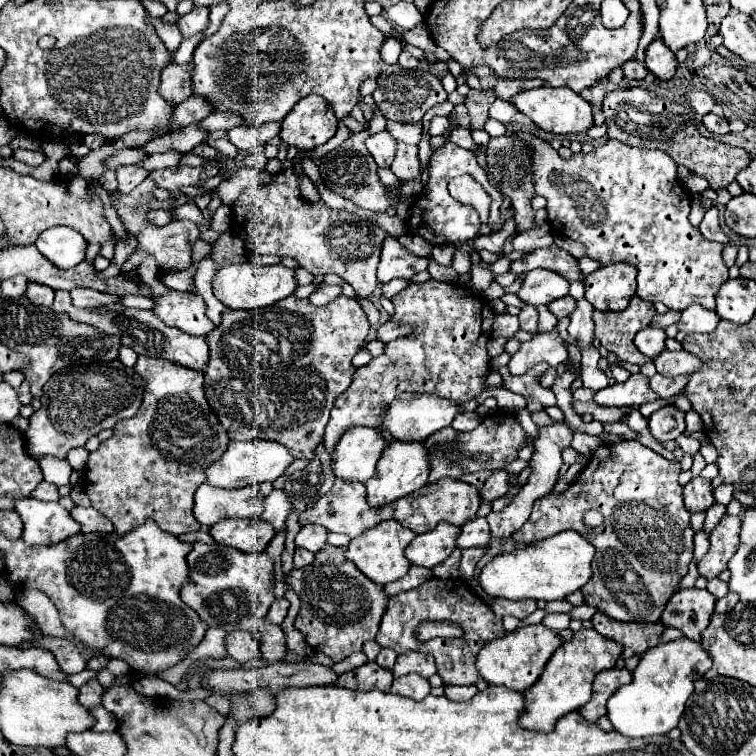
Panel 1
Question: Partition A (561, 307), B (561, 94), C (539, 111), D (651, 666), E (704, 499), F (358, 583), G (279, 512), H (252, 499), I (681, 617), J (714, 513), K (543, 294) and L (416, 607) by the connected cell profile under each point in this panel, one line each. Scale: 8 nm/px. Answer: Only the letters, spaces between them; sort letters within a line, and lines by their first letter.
A
B C
D
E
F
G
H
I
J
K
L

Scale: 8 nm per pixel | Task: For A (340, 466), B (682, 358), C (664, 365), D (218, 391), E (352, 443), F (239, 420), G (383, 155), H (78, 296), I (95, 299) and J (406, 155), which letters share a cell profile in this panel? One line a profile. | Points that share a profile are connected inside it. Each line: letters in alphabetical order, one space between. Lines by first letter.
A E
B C
D F
G
H I
J

